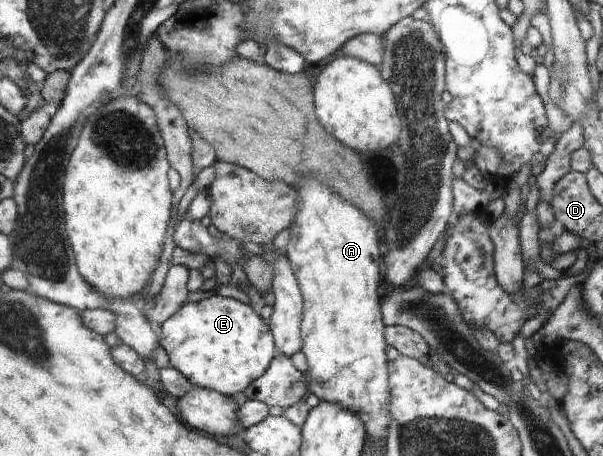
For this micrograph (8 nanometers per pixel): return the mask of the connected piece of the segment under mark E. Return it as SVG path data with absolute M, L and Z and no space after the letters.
M218 294L197 303L187 303L160 327L159 346L166 351L170 366L177 369L192 386L211 389L228 397L237 395L239 391L245 392L261 375L266 374L277 353L271 329L267 329L251 306Z

